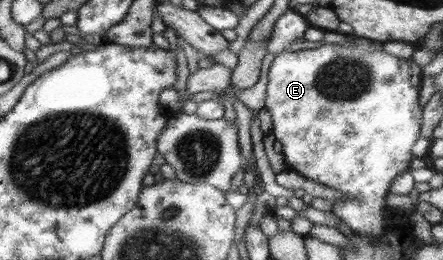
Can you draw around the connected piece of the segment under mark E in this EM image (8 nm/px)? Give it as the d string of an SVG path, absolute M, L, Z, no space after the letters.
M348 36L350 40L342 43L323 44L313 49L303 49L297 52L283 50L281 53L273 56L270 66L268 67L268 80L266 83L266 92L264 95L264 107L268 110L271 118L272 137L281 143L280 153L283 156L284 164L287 170L306 177L315 183L325 185L329 189L338 191L344 195L342 202L333 203L333 216L337 216L345 226L363 237L375 237L381 235L384 220L381 213L386 208L385 196L390 189L390 183L394 181L397 175L401 174L403 169L409 167L411 163L411 147L415 139L420 137L421 127L421 105L419 105L419 87L421 87L421 71L419 66L409 58L399 58L391 55L383 49L375 49L369 45L369 41L363 38Z

